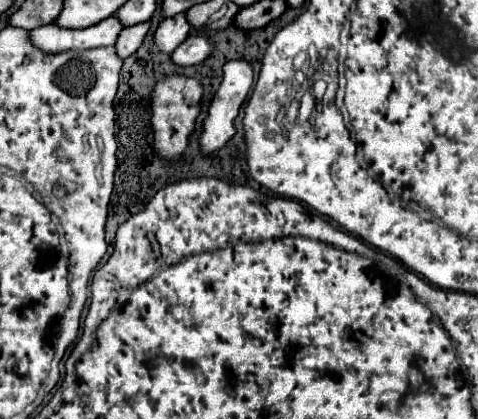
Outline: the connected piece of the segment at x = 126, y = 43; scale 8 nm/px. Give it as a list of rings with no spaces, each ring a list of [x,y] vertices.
[[[145,21],[145,23],[137,23],[137,25],[131,25],[131,27],[125,27],[121,31],[121,35],[119,35],[117,43],[115,43],[117,53],[119,53],[121,59],[127,59],[129,55],[133,55],[141,47],[149,27],[151,27],[151,23]]]

